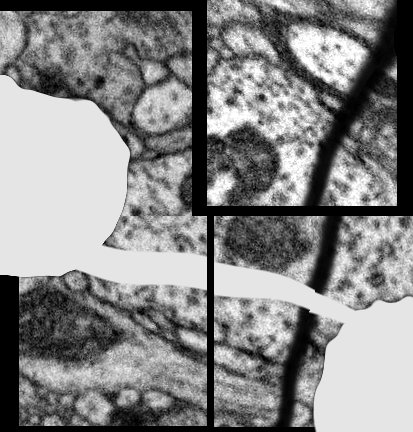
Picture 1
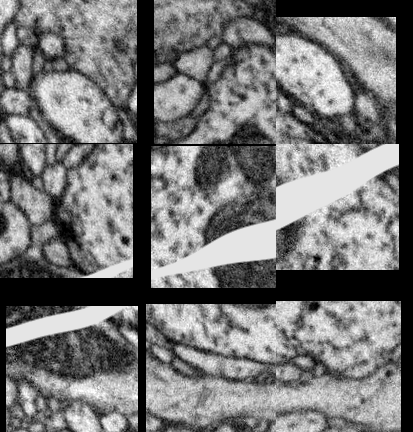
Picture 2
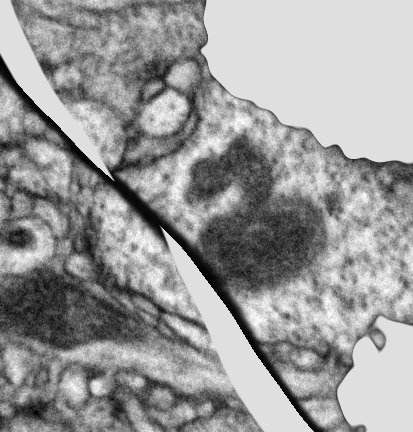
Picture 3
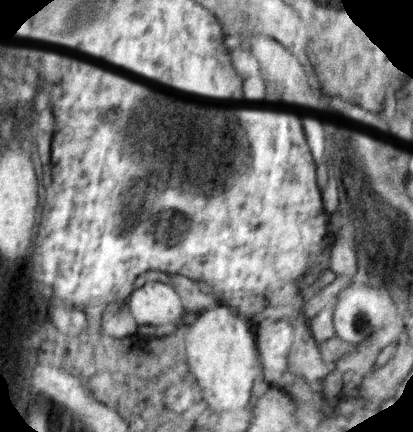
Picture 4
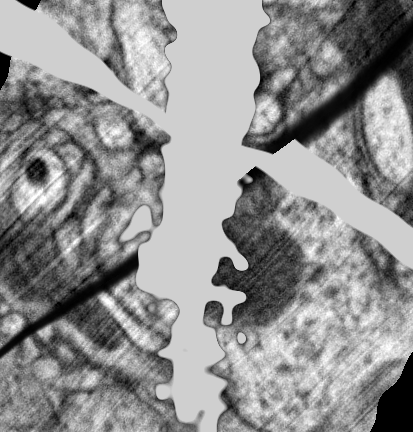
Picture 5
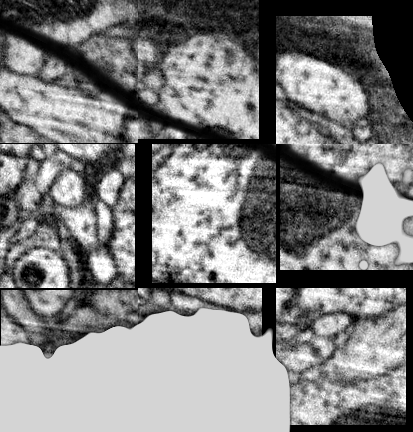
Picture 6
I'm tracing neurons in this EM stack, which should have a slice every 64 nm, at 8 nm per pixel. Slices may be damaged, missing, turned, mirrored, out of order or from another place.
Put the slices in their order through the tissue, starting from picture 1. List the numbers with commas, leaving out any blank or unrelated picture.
1, 2, 3, 4, 5, 6

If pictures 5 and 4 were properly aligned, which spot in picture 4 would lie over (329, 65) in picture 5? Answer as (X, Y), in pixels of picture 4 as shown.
(71, 319)

